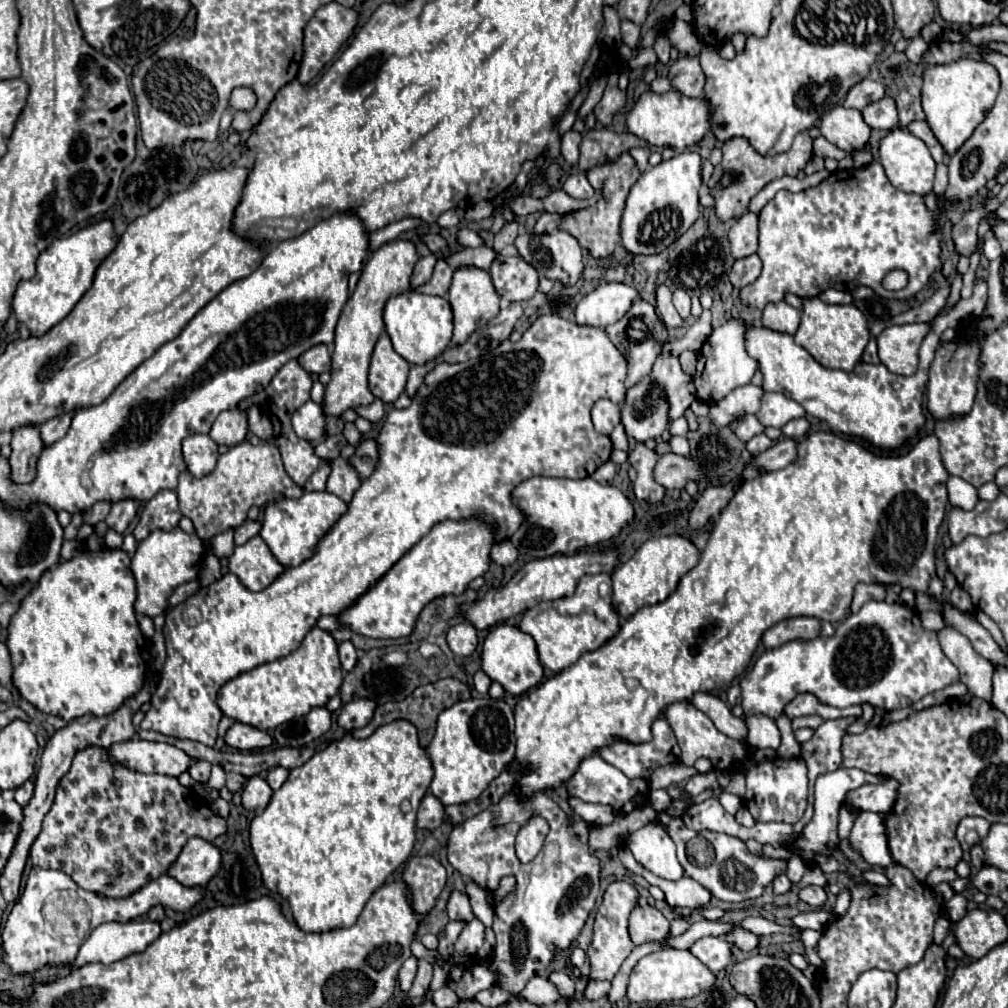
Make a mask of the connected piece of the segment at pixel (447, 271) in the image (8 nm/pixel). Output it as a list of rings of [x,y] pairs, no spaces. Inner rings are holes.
[[[438,259],[432,279],[428,283],[420,285],[416,291],[426,293],[426,295],[440,295],[440,297],[444,297],[448,293],[450,283],[452,283],[452,269],[450,269],[450,265],[444,259]]]

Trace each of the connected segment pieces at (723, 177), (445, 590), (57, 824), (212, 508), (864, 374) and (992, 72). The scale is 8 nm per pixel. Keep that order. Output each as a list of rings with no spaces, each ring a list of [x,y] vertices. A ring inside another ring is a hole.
[[[802,131],[802,133],[796,135],[796,139],[792,143],[792,149],[788,153],[780,153],[780,155],[774,155],[774,157],[764,157],[750,145],[748,139],[732,137],[730,141],[722,143],[722,153],[724,153],[724,157],[714,167],[714,173],[712,173],[712,177],[706,185],[710,189],[710,195],[714,197],[714,211],[716,211],[718,219],[728,221],[728,219],[742,217],[748,211],[750,199],[766,183],[770,183],[778,177],[784,177],[784,175],[796,177],[812,157],[812,139],[806,131]]]
[[[478,517],[462,519],[462,521],[444,521],[440,525],[434,525],[434,529],[420,543],[416,543],[404,557],[400,557],[390,571],[386,571],[364,595],[360,595],[348,609],[344,609],[338,615],[340,625],[348,627],[358,635],[366,635],[374,639],[396,639],[396,637],[410,635],[414,631],[420,611],[432,599],[444,595],[462,595],[472,579],[488,571],[492,545],[494,545],[494,527],[484,525]]]
[[[86,747],[80,749],[74,759],[72,759],[72,767],[68,769],[68,773],[62,777],[62,781],[58,783],[56,789],[56,797],[54,797],[54,805],[50,807],[50,811],[46,813],[44,821],[42,821],[42,831],[36,837],[36,841],[30,847],[30,859],[36,867],[40,869],[58,869],[62,873],[66,873],[68,877],[74,879],[74,883],[86,891],[98,893],[102,897],[112,897],[112,899],[122,899],[128,897],[130,893],[138,891],[142,885],[154,881],[156,877],[160,877],[162,873],[166,873],[170,869],[170,865],[178,859],[178,853],[182,851],[182,847],[186,845],[186,841],[190,837],[202,837],[206,841],[214,841],[218,835],[226,833],[226,819],[218,817],[216,813],[212,813],[212,809],[208,807],[208,801],[204,801],[202,797],[198,797],[190,787],[184,787],[178,783],[178,777],[168,777],[168,775],[146,775],[146,773],[138,773],[138,771],[130,771],[124,765],[114,765],[110,763],[110,755],[106,747]]]
[[[242,441],[218,457],[218,465],[210,475],[196,479],[188,471],[184,471],[178,481],[180,483],[176,493],[180,511],[192,519],[192,523],[196,525],[196,535],[204,541],[226,529],[242,525],[250,507],[262,509],[272,501],[266,497],[276,499],[278,495],[282,495],[286,499],[298,499],[304,493],[304,489],[294,485],[294,481],[284,471],[280,451],[272,443],[260,443],[254,447],[248,441]]]
[[[976,281],[974,293],[968,299],[960,299],[948,313],[936,317],[930,333],[920,347],[920,367],[910,377],[894,375],[890,371],[886,373],[886,367],[882,363],[868,364],[861,361],[850,373],[822,367],[804,347],[796,345],[790,335],[756,325],[752,325],[746,333],[746,351],[758,361],[760,371],[764,373],[764,391],[780,391],[786,397],[798,401],[808,415],[826,421],[834,433],[860,437],[870,445],[888,451],[902,447],[902,443],[914,437],[926,423],[922,403],[928,381],[928,367],[934,361],[938,337],[948,327],[958,329],[962,325],[962,319],[966,319],[968,323],[972,317],[978,317],[984,311],[984,305],[986,281]],[[894,381],[902,385],[898,391],[892,387]]]
[[[962,57],[958,61],[952,61],[950,65],[934,65],[924,71],[922,107],[930,129],[944,145],[948,155],[954,155],[958,147],[972,135],[972,131],[986,119],[986,115],[994,107],[998,89],[998,71],[982,59]]]

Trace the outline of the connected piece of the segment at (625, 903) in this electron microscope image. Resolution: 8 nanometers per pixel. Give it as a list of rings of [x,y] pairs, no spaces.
[[[612,881],[606,887],[604,903],[600,905],[600,909],[596,913],[596,921],[594,921],[594,937],[586,951],[592,977],[610,981],[618,973],[622,961],[634,949],[634,943],[630,941],[630,935],[628,935],[628,917],[630,917],[632,909],[636,907],[636,903],[638,903],[638,891],[634,885],[630,885],[626,881]]]

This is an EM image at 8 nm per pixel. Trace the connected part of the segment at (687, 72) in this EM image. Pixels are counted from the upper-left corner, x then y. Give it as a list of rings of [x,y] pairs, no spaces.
[[[680,57],[668,71],[672,89],[688,97],[704,95],[704,73],[698,57]]]

